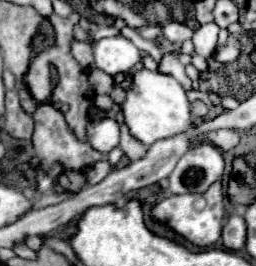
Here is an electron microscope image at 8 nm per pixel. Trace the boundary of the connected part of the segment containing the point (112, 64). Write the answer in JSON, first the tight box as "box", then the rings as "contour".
{"box":[93,36,141,76],"contour":[[[123,36],[101,38],[93,44],[95,66],[111,76],[119,72],[129,72],[139,60],[141,52]]]}

